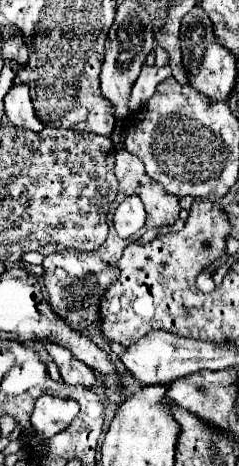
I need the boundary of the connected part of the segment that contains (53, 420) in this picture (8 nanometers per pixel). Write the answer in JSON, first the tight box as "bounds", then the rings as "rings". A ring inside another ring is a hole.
{"bounds":[27,395,79,439],"rings":[[[51,395],[39,397],[31,415],[35,431],[27,435],[27,439],[49,439],[55,433],[61,433],[77,413],[79,405],[73,399],[61,399]]]}

